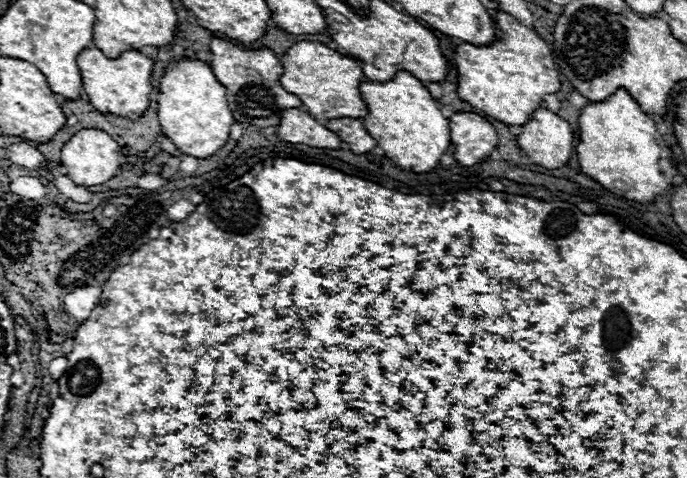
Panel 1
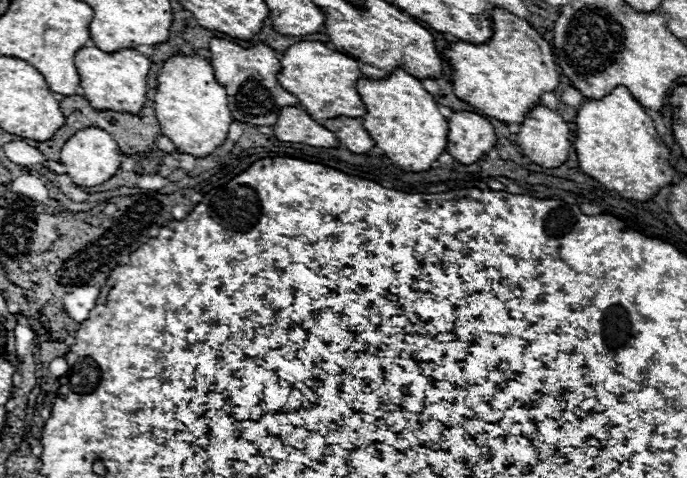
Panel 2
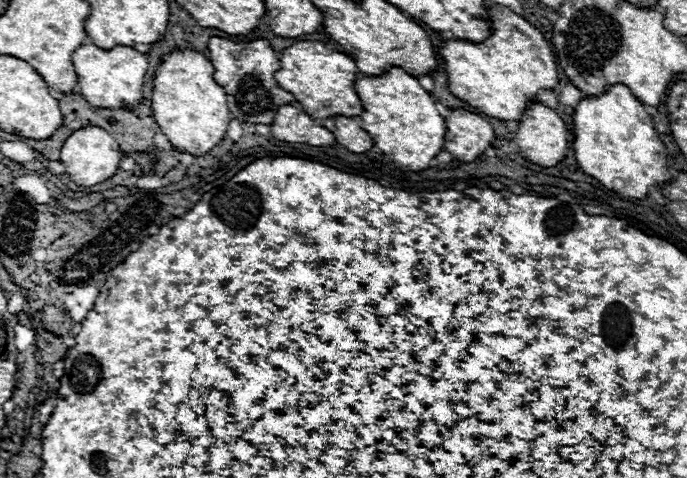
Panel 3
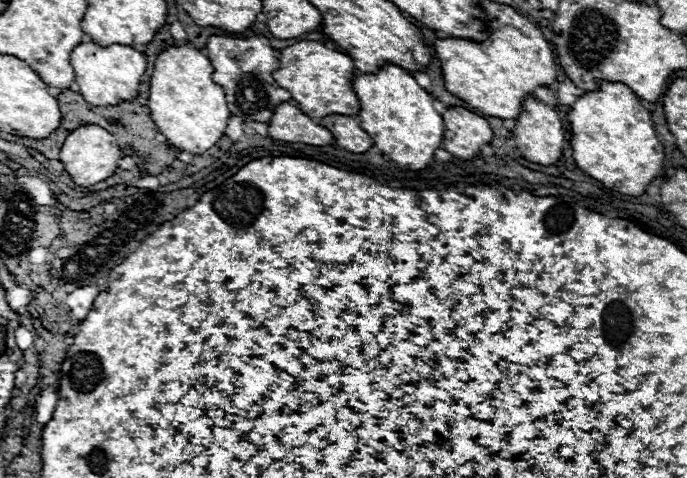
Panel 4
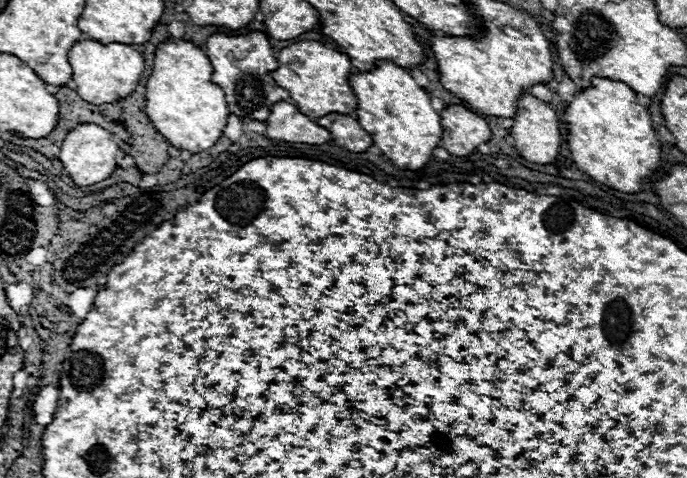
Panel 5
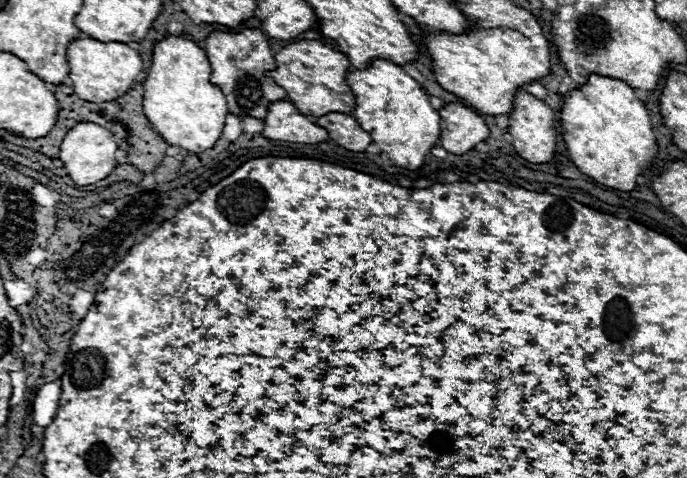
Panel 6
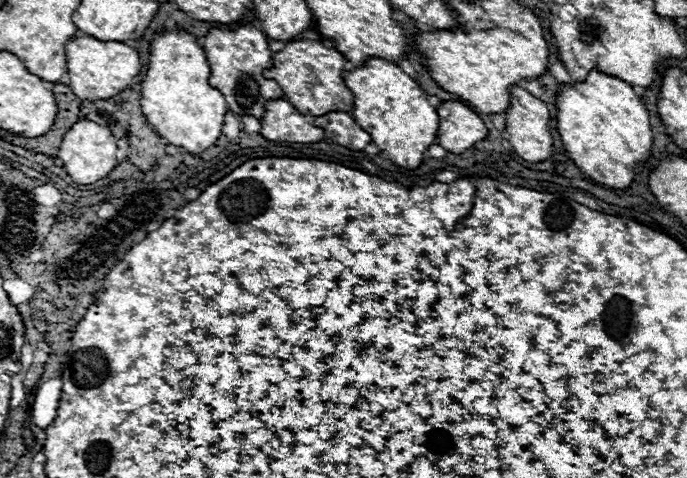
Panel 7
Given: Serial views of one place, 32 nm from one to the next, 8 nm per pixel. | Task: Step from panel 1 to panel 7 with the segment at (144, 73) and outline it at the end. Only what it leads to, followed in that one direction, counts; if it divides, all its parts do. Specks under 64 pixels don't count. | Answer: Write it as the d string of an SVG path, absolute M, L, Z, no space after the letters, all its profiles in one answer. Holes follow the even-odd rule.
M92 36L72 38L66 44L66 58L68 58L68 80L70 88L78 98L84 100L108 100L124 92L130 82L140 74L142 62L134 48L126 46L124 42L100 42Z

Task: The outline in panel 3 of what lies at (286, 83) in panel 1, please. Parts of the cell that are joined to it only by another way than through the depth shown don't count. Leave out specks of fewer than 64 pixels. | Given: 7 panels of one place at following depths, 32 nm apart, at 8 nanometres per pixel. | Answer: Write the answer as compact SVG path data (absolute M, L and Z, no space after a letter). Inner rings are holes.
M296 42L294 46L282 50L280 54L282 68L274 74L276 82L290 94L294 94L296 102L302 110L314 120L324 120L326 116L360 116L362 104L354 88L354 80L358 78L356 62L336 50L326 48L322 42Z

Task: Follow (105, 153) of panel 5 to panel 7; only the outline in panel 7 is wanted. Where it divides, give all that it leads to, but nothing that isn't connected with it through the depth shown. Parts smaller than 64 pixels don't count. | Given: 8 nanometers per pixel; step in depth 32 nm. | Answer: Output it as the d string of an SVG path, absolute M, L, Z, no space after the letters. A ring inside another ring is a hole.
M80 120L64 134L58 158L64 162L68 176L76 184L94 184L102 178L106 178L118 166L116 150L118 150L116 138L112 136L112 132L106 126L100 126L90 120Z

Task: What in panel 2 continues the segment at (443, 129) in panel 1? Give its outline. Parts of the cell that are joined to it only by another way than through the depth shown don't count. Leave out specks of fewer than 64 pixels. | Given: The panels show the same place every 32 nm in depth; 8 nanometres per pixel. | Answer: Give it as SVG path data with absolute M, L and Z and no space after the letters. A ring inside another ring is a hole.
M394 70L394 74L386 80L358 80L358 94L362 102L366 104L368 114L364 114L364 128L374 138L376 146L384 150L384 154L402 170L406 172L424 172L432 168L432 162L438 160L438 156L446 150L446 136L448 136L448 120L440 114L438 104L432 94L428 94L422 86L422 82L414 76L410 76L404 70Z

